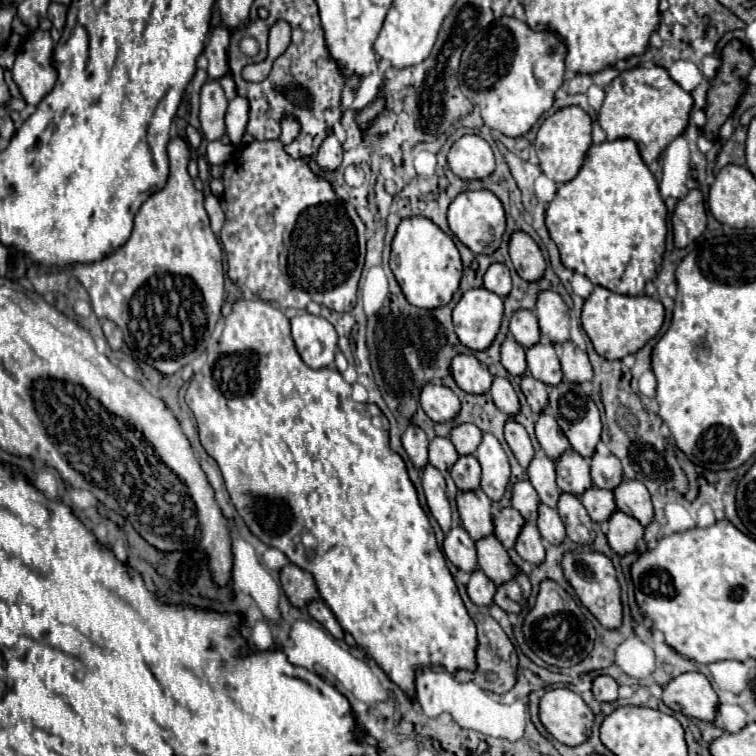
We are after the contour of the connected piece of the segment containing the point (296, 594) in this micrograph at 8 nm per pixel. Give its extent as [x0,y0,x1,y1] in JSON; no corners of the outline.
[279,564,317,608]

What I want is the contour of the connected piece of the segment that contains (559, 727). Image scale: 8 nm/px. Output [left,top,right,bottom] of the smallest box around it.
[539,688,593,746]

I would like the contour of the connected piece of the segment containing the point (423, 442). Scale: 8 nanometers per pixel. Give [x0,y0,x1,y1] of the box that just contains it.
[401,424,427,468]

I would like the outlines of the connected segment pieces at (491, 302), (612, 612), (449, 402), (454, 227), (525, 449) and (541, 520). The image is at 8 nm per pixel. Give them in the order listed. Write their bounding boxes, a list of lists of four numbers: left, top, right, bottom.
[[453,288,503,350],[561,550,621,628],[421,382,461,422],[447,190,505,254],[505,420,535,468],[537,504,565,544]]

